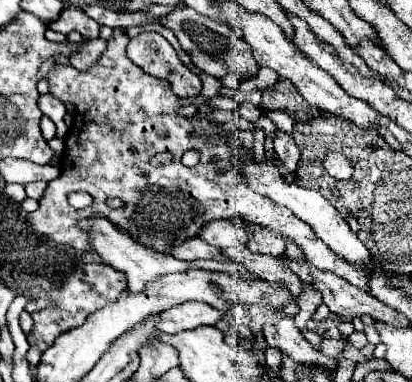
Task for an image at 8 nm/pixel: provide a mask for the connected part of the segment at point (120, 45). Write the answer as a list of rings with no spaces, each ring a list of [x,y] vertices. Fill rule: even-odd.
[[[150,23],[150,25],[142,25],[142,27],[128,27],[128,29],[114,29],[114,35],[108,41],[106,51],[102,53],[98,65],[92,71],[76,71],[74,67],[66,67],[66,65],[58,65],[48,73],[50,79],[50,93],[54,97],[58,97],[64,103],[72,103],[76,107],[74,113],[74,123],[66,135],[66,151],[60,157],[60,177],[52,179],[44,191],[44,195],[40,197],[40,207],[38,211],[28,213],[28,223],[34,227],[34,231],[44,233],[48,237],[52,237],[56,243],[62,245],[70,245],[74,249],[80,251],[90,251],[90,235],[88,231],[82,231],[82,227],[78,227],[78,221],[82,219],[92,219],[92,217],[104,217],[110,223],[114,223],[122,233],[128,233],[132,239],[136,239],[140,245],[150,247],[156,253],[162,255],[170,255],[170,247],[176,247],[178,243],[186,243],[188,239],[194,239],[202,233],[202,227],[214,219],[244,219],[248,223],[256,223],[262,227],[272,229],[278,235],[290,237],[292,241],[296,241],[296,245],[304,251],[308,263],[312,263],[314,267],[322,269],[322,271],[332,271],[334,275],[346,279],[348,283],[356,285],[358,289],[368,289],[368,271],[366,267],[354,267],[346,261],[342,261],[338,255],[334,255],[312,231],[312,227],[304,221],[300,221],[288,207],[282,207],[278,203],[272,203],[270,199],[266,199],[264,195],[258,195],[254,189],[250,189],[250,185],[246,183],[246,179],[242,179],[242,175],[238,175],[238,159],[234,157],[234,149],[240,145],[240,141],[220,141],[216,145],[210,145],[202,139],[194,139],[190,137],[191,132],[198,135],[234,135],[238,131],[228,131],[220,125],[216,125],[212,119],[204,117],[204,119],[195,119],[182,117],[178,113],[180,107],[184,105],[196,105],[198,113],[208,115],[210,111],[214,111],[214,107],[208,105],[210,99],[218,97],[222,93],[222,83],[206,73],[200,71],[200,79],[202,79],[202,93],[194,99],[178,99],[172,93],[172,87],[166,79],[160,77],[152,77],[148,73],[144,73],[138,65],[134,65],[128,57],[126,57],[126,45],[132,37],[136,37],[142,31],[156,31],[162,37],[166,37],[168,41],[172,41],[172,47],[178,53],[180,61],[192,71],[198,73],[198,69],[194,67],[194,63],[190,61],[188,53],[180,47],[178,39],[174,37],[174,33],[168,27],[162,27],[160,23]],[[196,149],[200,153],[200,163],[196,167],[184,167],[180,163],[180,157],[190,151]],[[158,151],[170,151],[172,153],[172,163],[162,165],[162,167],[154,167],[150,165],[150,159],[158,153]],[[72,191],[86,191],[92,195],[92,205],[86,209],[74,209],[68,203],[68,193]],[[108,199],[120,199],[124,201],[122,209],[112,209],[108,207]]]

